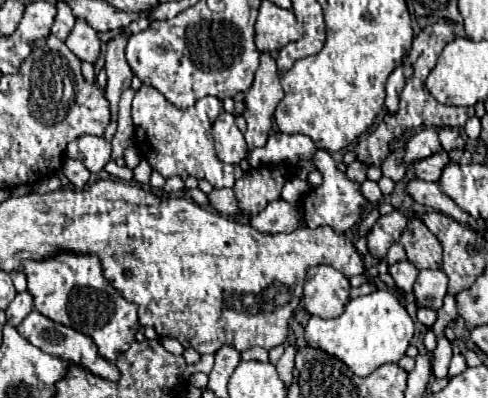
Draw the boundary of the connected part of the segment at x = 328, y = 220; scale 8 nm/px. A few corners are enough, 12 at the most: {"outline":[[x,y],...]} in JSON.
{"outline":[[327,151],[313,155],[323,183],[303,197],[305,223],[345,233],[369,201]]}

